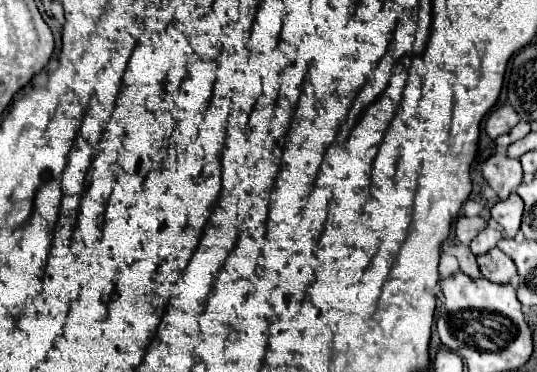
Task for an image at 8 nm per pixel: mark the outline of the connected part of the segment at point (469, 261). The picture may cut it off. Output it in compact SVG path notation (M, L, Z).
M456 242L452 248L448 248L448 246L446 246L444 250L458 258L460 268L462 268L462 272L464 272L466 276L470 276L470 278L478 278L478 276L482 276L482 274L480 274L480 270L478 270L476 256L470 252L470 248L468 248L468 246L462 246L462 244L458 244L458 242Z

